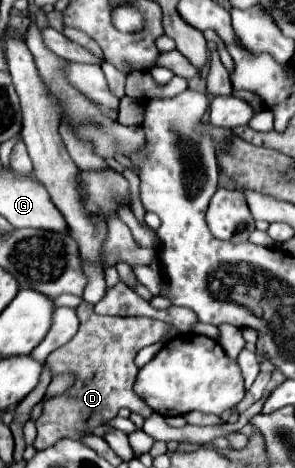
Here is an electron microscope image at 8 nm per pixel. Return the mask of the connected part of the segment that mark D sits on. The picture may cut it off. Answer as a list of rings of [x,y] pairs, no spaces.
[[[82,302],[76,308],[76,314],[80,320],[80,330],[76,332],[76,336],[46,358],[46,364],[52,368],[52,374],[72,372],[76,374],[76,382],[64,394],[44,404],[42,416],[38,418],[38,440],[34,442],[36,450],[48,448],[60,438],[78,440],[84,436],[86,430],[96,428],[104,420],[114,418],[121,408],[128,408],[145,419],[153,412],[132,392],[132,384],[136,380],[134,356],[144,346],[160,342],[168,330],[168,324],[138,316],[100,316],[88,302]]]

